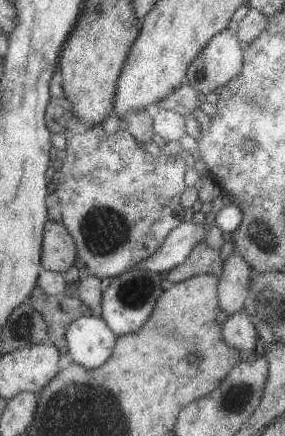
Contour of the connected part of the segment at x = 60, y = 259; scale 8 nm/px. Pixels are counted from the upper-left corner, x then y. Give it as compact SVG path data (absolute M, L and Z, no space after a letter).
M47 222L43 226L41 268L49 272L67 272L75 264L75 244L61 222Z

